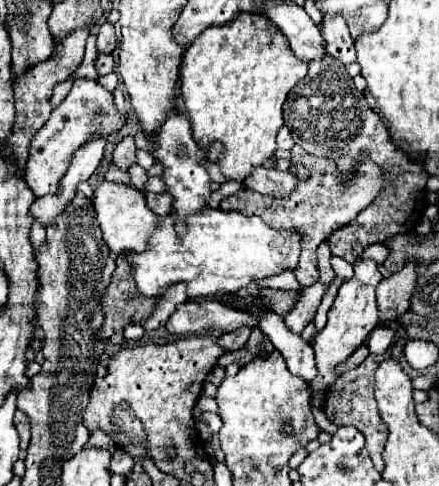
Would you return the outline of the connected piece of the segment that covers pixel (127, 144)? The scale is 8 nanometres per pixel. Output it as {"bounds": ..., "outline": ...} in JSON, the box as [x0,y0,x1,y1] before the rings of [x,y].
{"bounds":[112,136,136,170],"outline":[[[126,136],[124,140],[120,140],[114,148],[112,154],[112,162],[120,168],[120,170],[128,170],[132,164],[136,164],[136,146],[134,146],[134,138]]]}

